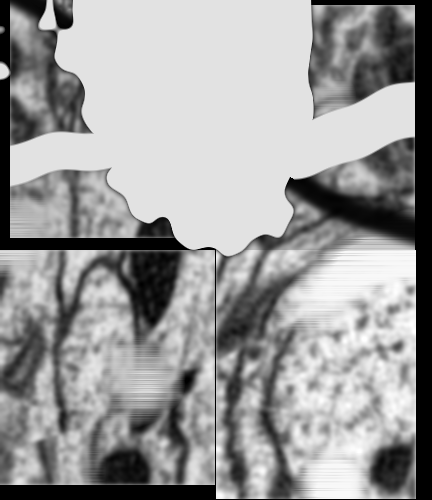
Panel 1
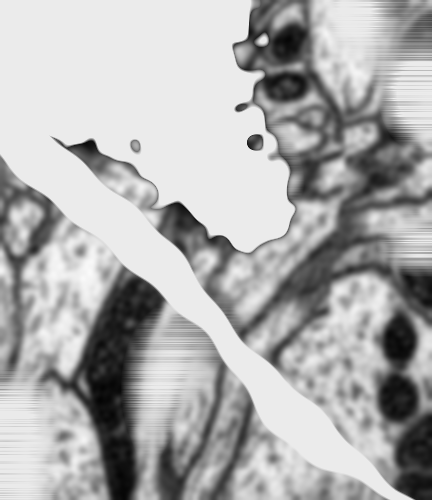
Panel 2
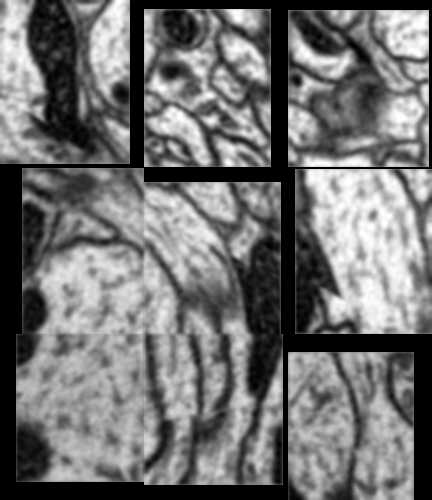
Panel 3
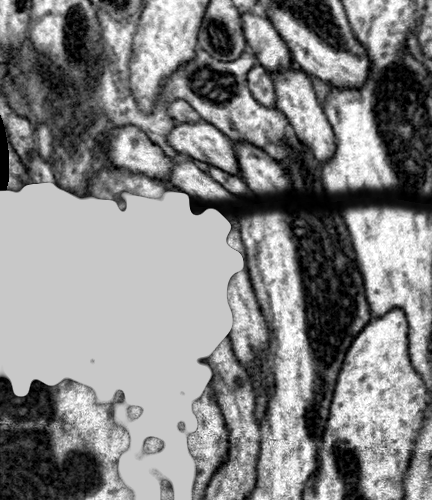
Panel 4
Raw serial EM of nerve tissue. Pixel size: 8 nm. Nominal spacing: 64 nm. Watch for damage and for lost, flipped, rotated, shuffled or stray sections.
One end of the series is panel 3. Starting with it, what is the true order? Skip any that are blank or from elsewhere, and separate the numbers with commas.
3, 2, 4, 1

